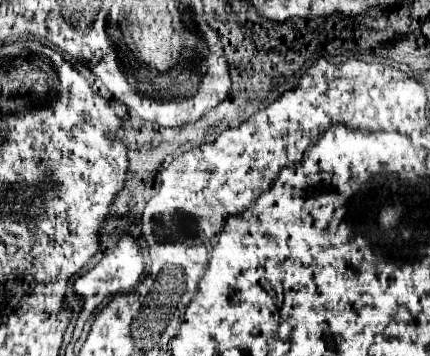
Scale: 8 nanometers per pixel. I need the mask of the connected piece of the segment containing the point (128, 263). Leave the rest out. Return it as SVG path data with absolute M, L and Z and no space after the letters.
M122 231L122 233L120 233L120 239L118 239L118 243L116 243L116 247L114 247L114 251L108 251L108 253L100 259L100 263L96 263L90 271L82 273L82 275L76 279L76 283L74 283L74 291L76 291L78 295L82 295L84 301L86 301L86 303L82 305L82 313L80 313L80 317L78 317L74 335L76 335L76 337L80 335L80 331L82 331L84 323L86 323L86 319L94 313L94 309L96 309L108 295L132 291L132 289L138 285L138 279L140 279L142 273L144 273L144 257L142 257L142 253L140 253L140 241L138 241L136 237L132 237L130 231Z

